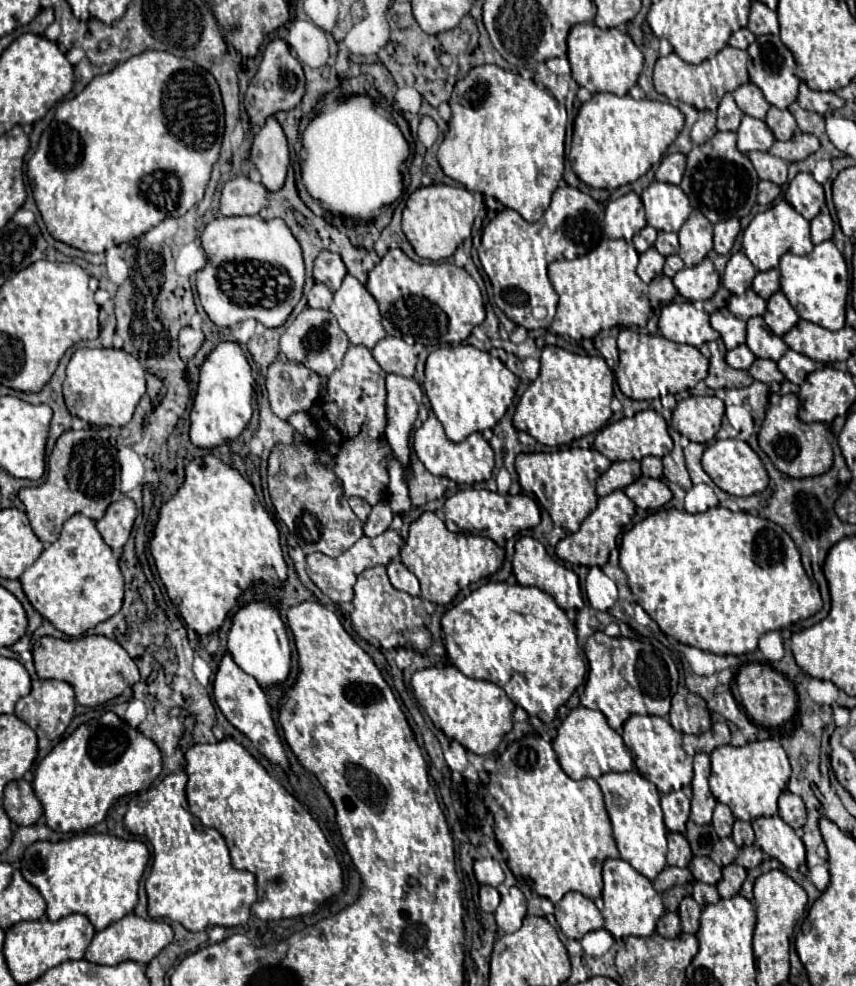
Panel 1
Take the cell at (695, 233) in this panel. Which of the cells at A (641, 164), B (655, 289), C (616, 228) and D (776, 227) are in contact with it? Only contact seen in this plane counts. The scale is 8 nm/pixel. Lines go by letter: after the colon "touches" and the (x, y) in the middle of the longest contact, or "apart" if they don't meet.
A: apart
B: apart
C: apart
D: apart

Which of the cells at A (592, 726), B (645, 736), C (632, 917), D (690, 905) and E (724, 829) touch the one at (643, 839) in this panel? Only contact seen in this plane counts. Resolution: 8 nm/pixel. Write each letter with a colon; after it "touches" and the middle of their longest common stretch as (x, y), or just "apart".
A: touches (615, 771)
B: touches (648, 780)
C: touches (635, 869)
D: apart
E: apart

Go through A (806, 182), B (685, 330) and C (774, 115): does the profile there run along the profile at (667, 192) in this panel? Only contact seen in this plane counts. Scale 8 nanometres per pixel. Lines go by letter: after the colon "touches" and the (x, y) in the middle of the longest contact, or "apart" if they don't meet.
A: apart
B: apart
C: apart

